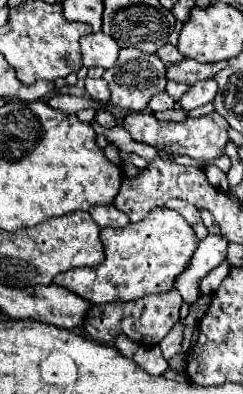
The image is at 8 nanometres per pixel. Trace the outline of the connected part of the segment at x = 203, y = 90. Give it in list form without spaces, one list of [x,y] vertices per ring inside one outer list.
[[[214,78],[208,80],[198,80],[194,86],[190,86],[190,90],[180,98],[180,104],[184,110],[194,110],[206,102],[212,102],[216,96],[216,82]]]

